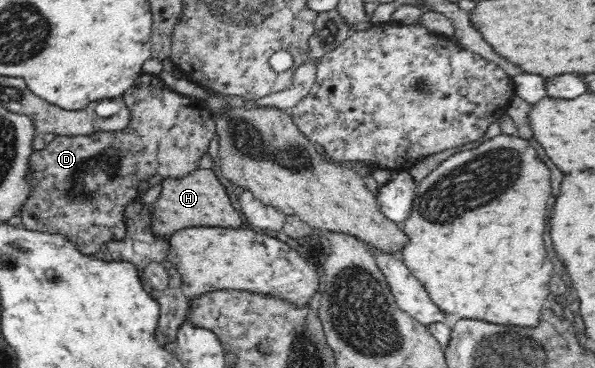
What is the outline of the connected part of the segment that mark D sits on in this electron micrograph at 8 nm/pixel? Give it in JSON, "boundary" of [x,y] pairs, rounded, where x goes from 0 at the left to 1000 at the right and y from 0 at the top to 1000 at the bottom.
{"boundary":[[[244,198],[234,207],[234,217],[227,223],[224,239],[210,247],[203,261],[212,277],[218,299],[218,329],[215,340],[200,356],[187,356],[183,364],[173,364],[173,380],[156,380],[156,364],[129,367],[129,370],[103,370],[96,367],[86,386],[79,389],[72,408],[55,410],[49,424],[49,467],[55,470],[52,492],[61,511],[52,522],[52,533],[45,538],[39,565],[35,565],[37,606],[45,625],[76,628],[82,636],[104,636],[108,647],[114,647],[114,658],[128,671],[136,690],[148,696],[156,693],[168,679],[171,668],[180,668],[183,655],[202,655],[212,639],[212,614],[208,606],[208,571],[215,554],[230,543],[250,511],[267,503],[271,489],[277,481],[308,484],[314,478],[323,462],[331,462],[334,451],[334,432],[341,416],[348,416],[351,386],[363,361],[361,329],[355,299],[351,296],[346,272],[334,264],[314,264],[303,258],[287,236],[281,234],[274,215],[266,204]]]}

